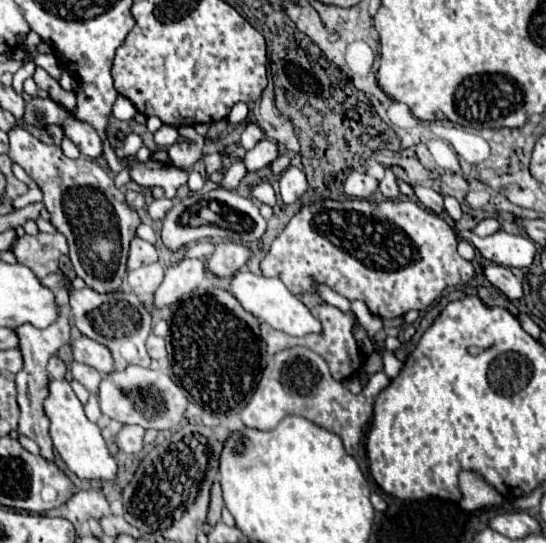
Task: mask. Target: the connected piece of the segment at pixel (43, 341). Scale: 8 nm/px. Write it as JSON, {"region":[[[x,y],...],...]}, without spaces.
{"region":[[[64,289],[56,291],[56,301],[60,307],[60,317],[58,321],[54,321],[48,329],[36,329],[32,325],[22,325],[20,329],[16,329],[16,335],[20,337],[20,351],[24,357],[24,369],[16,375],[16,389],[18,389],[18,405],[20,405],[20,421],[18,421],[18,433],[30,437],[32,441],[36,441],[40,445],[40,451],[46,459],[54,461],[54,449],[52,449],[52,439],[48,433],[50,421],[44,413],[44,399],[48,397],[48,383],[50,377],[46,373],[46,363],[48,359],[58,353],[58,349],[70,341],[70,323],[68,323],[68,315],[70,315],[70,305],[68,305],[68,293]]]}

